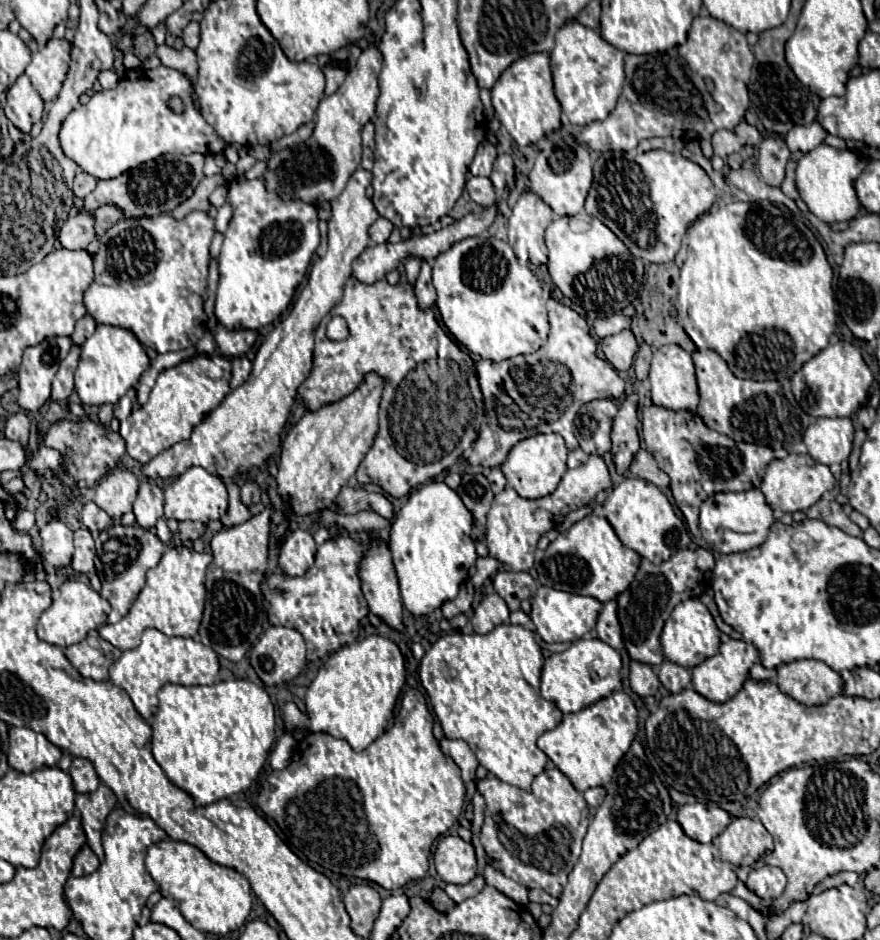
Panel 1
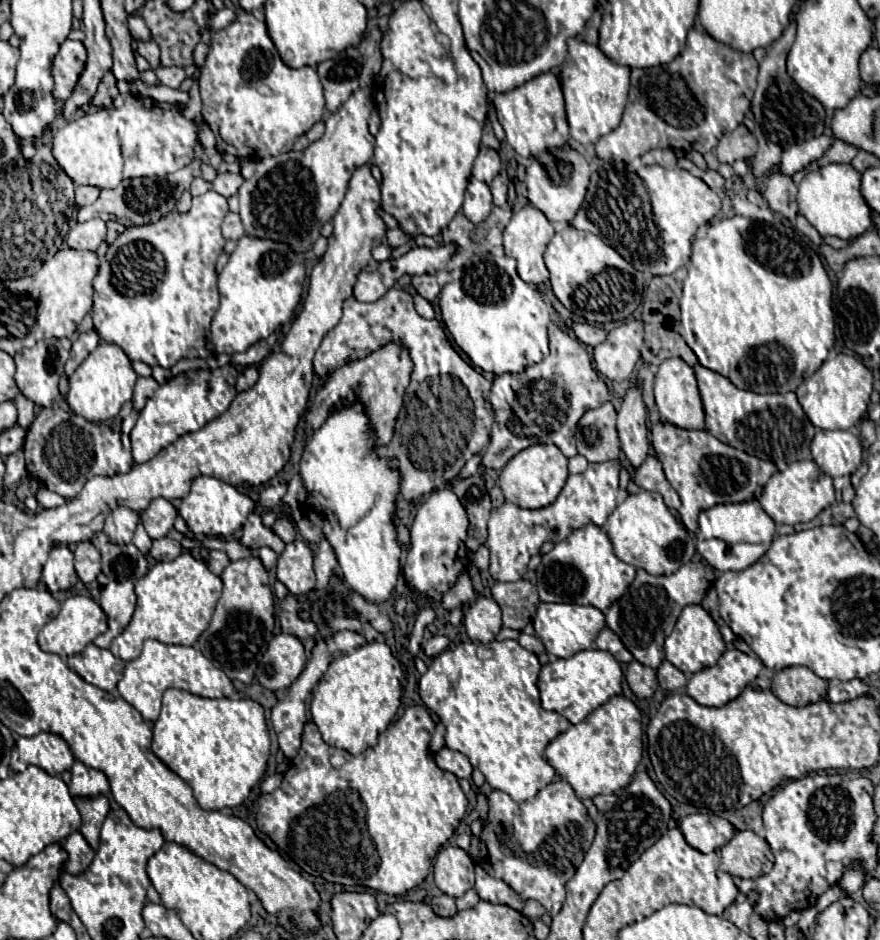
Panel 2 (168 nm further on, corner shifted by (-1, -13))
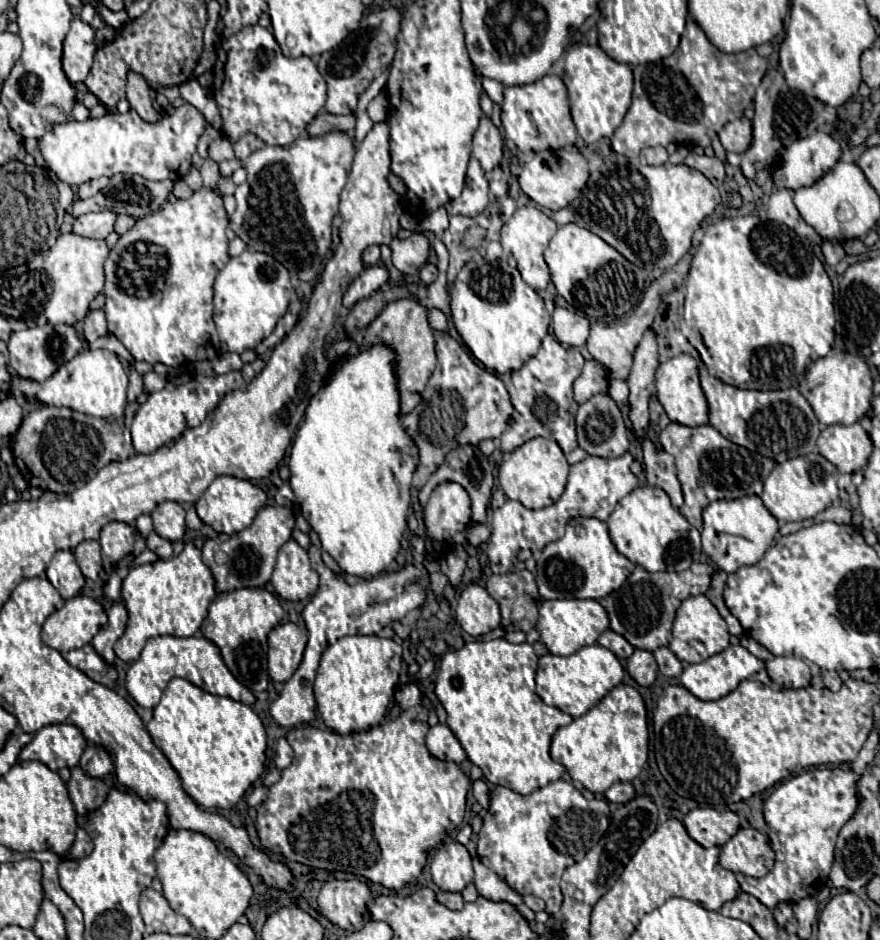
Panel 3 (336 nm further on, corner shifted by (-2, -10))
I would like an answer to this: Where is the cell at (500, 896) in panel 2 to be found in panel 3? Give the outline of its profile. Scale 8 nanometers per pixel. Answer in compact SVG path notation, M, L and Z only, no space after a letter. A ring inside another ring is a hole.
M474 859L474 885L478 893L490 901L508 901L516 907L522 903L522 897L512 887L508 887L502 877L498 877L484 863L480 863L480 859Z

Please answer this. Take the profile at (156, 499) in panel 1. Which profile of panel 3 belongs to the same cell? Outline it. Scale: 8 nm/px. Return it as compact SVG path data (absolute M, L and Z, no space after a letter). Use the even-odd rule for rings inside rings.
M166 501L166 503L160 503L154 513L152 513L152 519L154 519L154 531L168 539L168 541L180 541L186 533L186 521L184 521L186 513L182 509L182 505L174 503L174 501Z

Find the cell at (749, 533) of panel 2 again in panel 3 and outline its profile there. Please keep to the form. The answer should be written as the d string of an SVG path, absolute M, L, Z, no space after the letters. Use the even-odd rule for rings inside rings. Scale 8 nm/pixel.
M758 495L730 501L720 499L704 509L704 529L702 529L704 553L726 573L732 573L744 565L754 565L766 553L776 533L778 521L764 507Z

